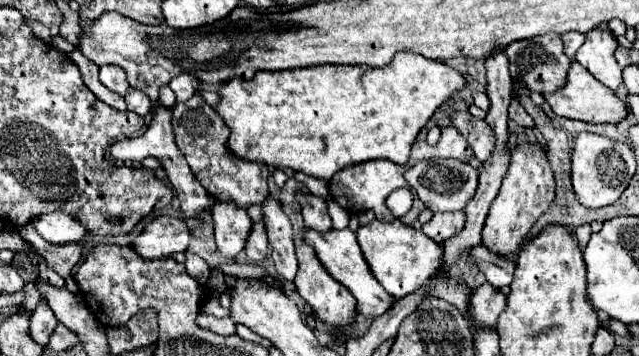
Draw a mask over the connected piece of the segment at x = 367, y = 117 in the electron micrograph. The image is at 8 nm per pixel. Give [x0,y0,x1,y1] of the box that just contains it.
[217,53,465,181]

